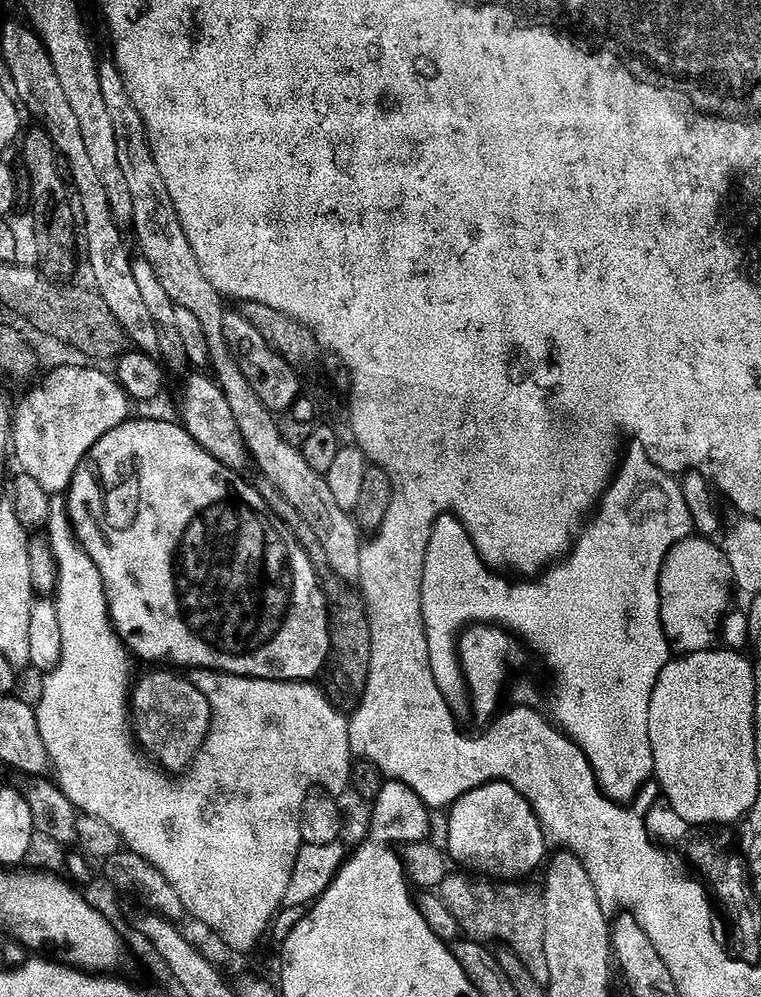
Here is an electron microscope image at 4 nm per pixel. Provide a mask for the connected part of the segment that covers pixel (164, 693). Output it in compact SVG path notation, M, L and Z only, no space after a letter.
M152 670L149 676L144 676L135 681L130 692L130 720L134 725L134 736L139 747L161 769L178 774L187 769L200 753L200 748L208 736L208 730L212 725L212 707L206 702L206 696L192 685L191 679L184 680L172 670Z

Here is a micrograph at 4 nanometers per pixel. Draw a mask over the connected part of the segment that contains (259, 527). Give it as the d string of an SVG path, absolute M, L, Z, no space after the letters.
M132 418L110 430L88 451L66 493L68 518L76 531L76 539L94 566L98 566L108 590L108 615L112 617L113 628L133 657L153 660L156 666L228 672L232 676L248 676L251 680L315 681L315 676L317 679L326 667L332 649L332 634L328 631L330 612L326 604L324 608L320 580L316 577L319 575L309 562L307 551L281 527L251 483L248 485L236 480L235 471L223 468L209 452L198 446L198 442L194 442L187 428L176 424L168 420Z

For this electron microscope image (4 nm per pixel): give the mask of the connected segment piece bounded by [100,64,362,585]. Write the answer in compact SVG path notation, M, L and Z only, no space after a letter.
M108 64L108 67L100 68L100 85L102 98L106 98L106 110L110 110L110 122L114 122L118 163L122 166L122 174L134 202L130 228L131 231L136 231L136 240L140 243L139 255L150 262L150 266L154 266L154 274L158 274L158 282L162 282L162 287L166 289L166 294L170 294L173 304L182 310L190 310L190 314L198 318L198 326L202 326L202 334L208 343L210 368L216 371L215 379L224 391L226 402L230 402L230 410L234 410L234 422L238 422L238 430L242 430L251 463L260 467L260 472L264 475L261 477L273 484L278 494L282 494L282 498L298 512L302 524L310 526L311 539L319 543L322 554L326 554L327 571L330 570L338 579L355 585L362 570L362 534L356 521L334 502L327 479L321 473L310 470L303 451L283 441L277 417L265 407L258 394L254 394L248 379L242 374L224 334L226 309L222 304L222 297L214 286L210 286L206 274L202 274L202 266L198 266L198 258L194 258L194 250L174 210L170 190L166 190L162 174L158 174L146 126L138 110L130 102L128 92L124 89L124 79L120 77L115 65Z

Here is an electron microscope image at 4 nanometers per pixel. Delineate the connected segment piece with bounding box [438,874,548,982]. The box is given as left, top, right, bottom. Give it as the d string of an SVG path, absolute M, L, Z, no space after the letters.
M449 874L438 889L440 901L456 919L461 933L469 940L478 940L488 946L500 945L509 948L535 980L547 981L543 895L537 889L535 892L532 888L523 888L524 884L520 882L493 882L488 878L462 875L464 876Z

